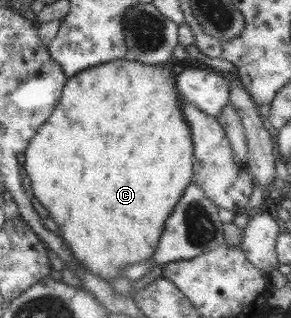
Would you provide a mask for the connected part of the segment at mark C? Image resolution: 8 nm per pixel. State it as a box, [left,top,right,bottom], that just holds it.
[23,58,195,284]

